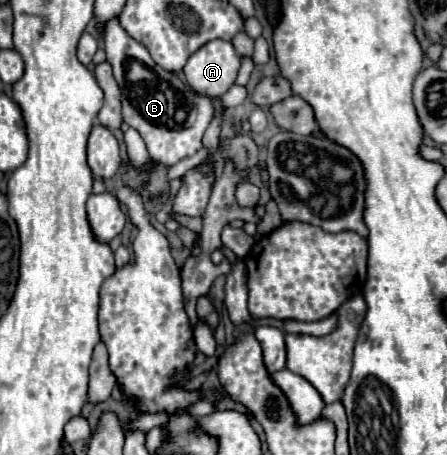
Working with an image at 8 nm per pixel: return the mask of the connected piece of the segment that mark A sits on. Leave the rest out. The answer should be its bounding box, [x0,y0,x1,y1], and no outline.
[184,40,240,98]

